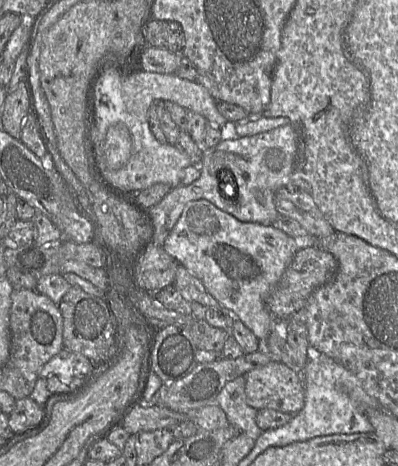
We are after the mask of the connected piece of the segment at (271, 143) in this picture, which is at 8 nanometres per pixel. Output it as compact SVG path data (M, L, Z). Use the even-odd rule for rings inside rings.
M249 115L239 122L236 132L239 137L221 139L214 147L204 150L197 180L172 188L160 202L148 208L154 225L154 245L163 245L185 205L194 200L206 199L242 222L272 225L277 219L274 195L278 189L287 187L291 179L297 153L296 131L286 117ZM222 176L230 181L229 191L222 191Z

